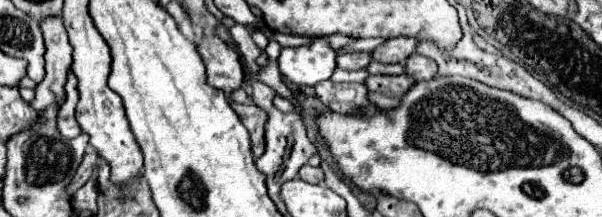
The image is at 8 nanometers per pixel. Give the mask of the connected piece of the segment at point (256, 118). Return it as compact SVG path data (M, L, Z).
M232 103L232 109L240 117L242 125L250 133L252 141L252 153L254 157L260 157L264 153L264 125L266 125L266 113L256 105L236 105Z

